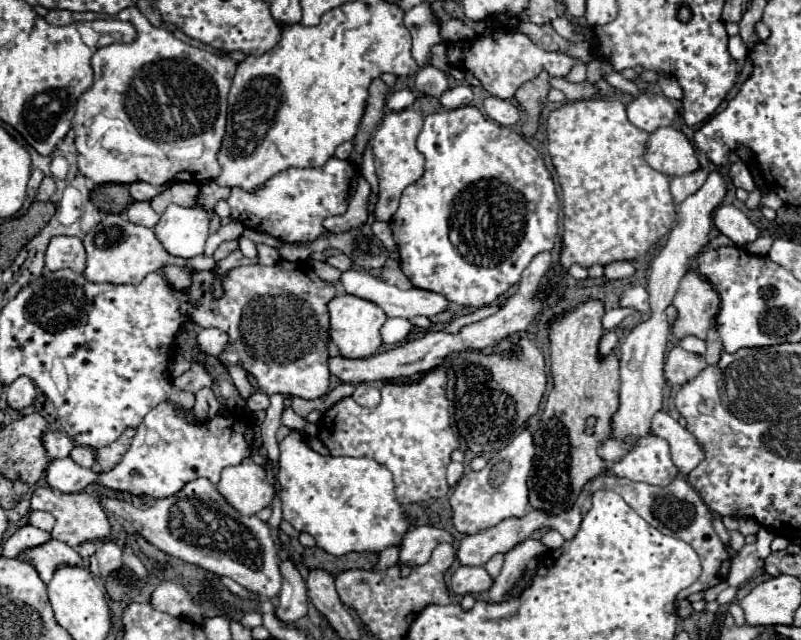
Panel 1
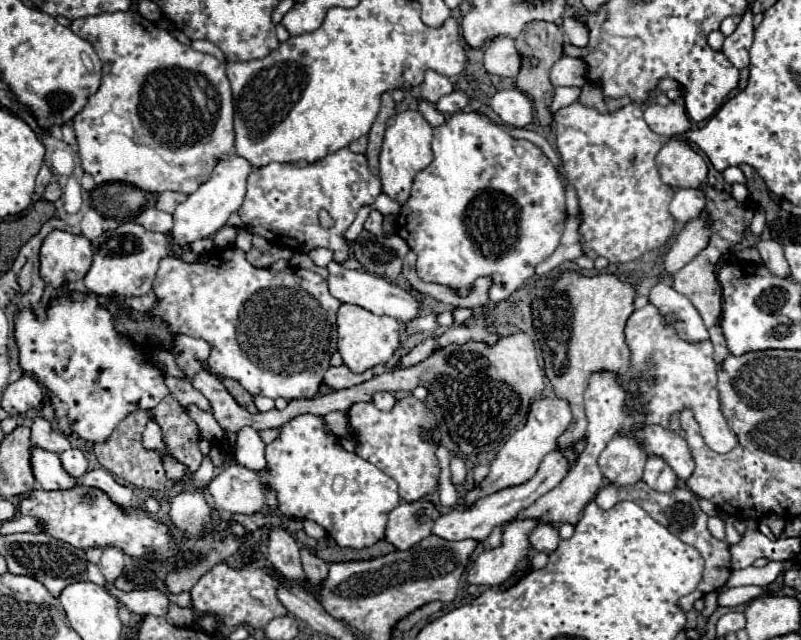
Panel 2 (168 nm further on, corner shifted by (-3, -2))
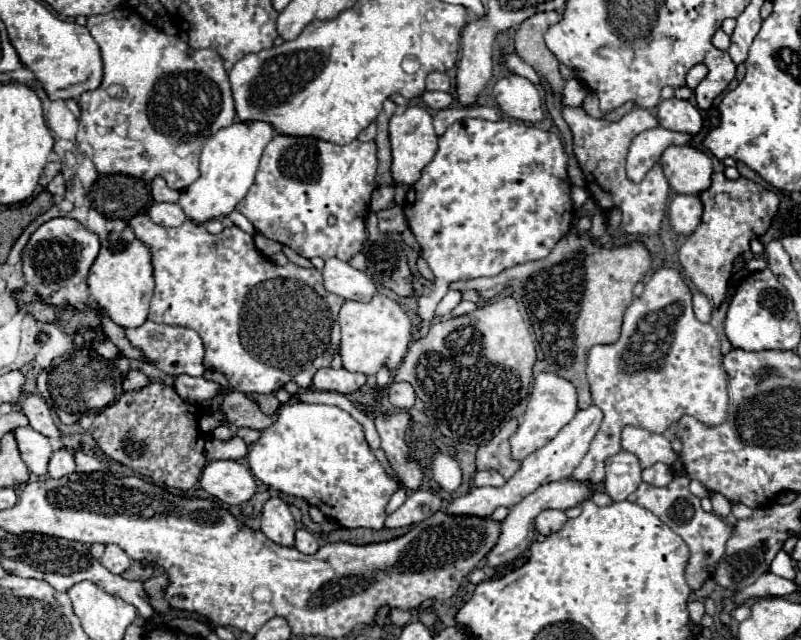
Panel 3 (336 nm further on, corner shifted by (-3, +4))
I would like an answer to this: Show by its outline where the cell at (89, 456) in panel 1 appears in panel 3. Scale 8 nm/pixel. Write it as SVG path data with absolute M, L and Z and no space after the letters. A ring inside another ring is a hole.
M54 451L52 457L50 457L50 463L48 463L48 473L46 477L50 479L60 479L60 477L66 477L70 473L76 471L76 463L72 463L72 455L68 455L68 451Z

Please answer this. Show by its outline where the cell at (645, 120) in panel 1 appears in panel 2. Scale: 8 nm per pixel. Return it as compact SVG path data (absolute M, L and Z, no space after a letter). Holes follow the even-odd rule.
M652 103L644 109L644 121L648 123L648 127L658 133L664 135L666 139L674 137L674 135L682 135L690 129L690 119L686 115L686 109L678 103L668 103L668 105L658 105Z

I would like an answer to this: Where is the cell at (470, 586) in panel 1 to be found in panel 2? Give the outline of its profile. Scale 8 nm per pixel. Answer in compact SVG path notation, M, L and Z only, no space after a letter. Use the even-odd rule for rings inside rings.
M514 521L504 527L502 547L500 549L486 549L478 559L474 561L472 569L468 571L468 583L470 585L486 585L486 587L498 587L502 585L516 565L528 555L530 543L528 535L538 525L538 521Z

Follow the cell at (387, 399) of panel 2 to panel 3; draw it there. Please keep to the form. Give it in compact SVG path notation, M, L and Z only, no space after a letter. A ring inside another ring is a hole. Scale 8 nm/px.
M392 383L388 387L388 401L396 407L396 409L402 409L402 411L408 411L412 409L412 405L416 403L416 393L412 389L410 383Z

